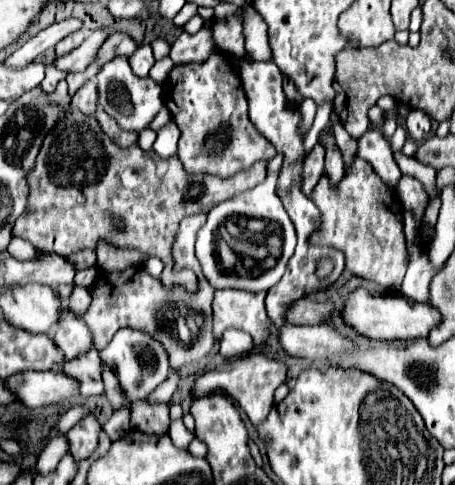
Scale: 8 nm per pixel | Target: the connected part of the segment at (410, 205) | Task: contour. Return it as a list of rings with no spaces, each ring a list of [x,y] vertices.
[[[402,176],[400,180],[400,194],[402,194],[402,206],[404,210],[412,210],[420,220],[424,216],[424,210],[428,206],[422,184],[410,176]]]

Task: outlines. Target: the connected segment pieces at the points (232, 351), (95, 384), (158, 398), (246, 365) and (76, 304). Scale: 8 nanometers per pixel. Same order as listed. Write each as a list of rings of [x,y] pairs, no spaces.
[[[237,329],[226,330],[222,336],[222,342],[220,342],[220,354],[226,360],[246,356],[246,352],[252,352],[252,348],[254,348],[252,336]]]
[[[90,350],[76,360],[70,360],[62,366],[62,370],[68,376],[74,376],[80,380],[80,394],[82,396],[102,396],[104,394],[104,382],[102,382],[102,360],[98,356],[98,350]]]
[[[172,370],[172,372],[170,372],[170,378],[168,378],[164,384],[160,384],[154,394],[148,396],[148,402],[150,402],[150,404],[156,404],[156,402],[166,402],[166,404],[168,404],[168,402],[170,402],[170,396],[172,396],[174,390],[178,388],[178,380],[180,380],[180,372],[178,372],[178,370]]]
[[[250,354],[250,356],[242,358],[242,360],[226,362],[226,364],[218,366],[218,368],[198,376],[194,386],[192,386],[192,390],[190,390],[190,394],[194,398],[194,396],[204,396],[204,394],[208,394],[212,390],[224,390],[232,398],[238,400],[242,410],[248,414],[250,422],[258,424],[258,422],[262,422],[268,416],[270,408],[274,406],[274,400],[272,400],[274,398],[274,390],[280,384],[284,384],[286,380],[288,380],[288,374],[286,374],[286,366],[282,362],[270,360],[264,354]]]
[[[76,286],[70,296],[70,310],[76,310],[74,316],[82,318],[86,314],[86,308],[90,306],[90,292],[82,286]]]

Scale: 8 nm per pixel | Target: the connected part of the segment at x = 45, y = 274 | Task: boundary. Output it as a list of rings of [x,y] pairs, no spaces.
[[[4,254],[4,284],[6,286],[22,286],[22,284],[70,284],[74,282],[74,266],[66,262],[64,256],[58,254],[42,254],[40,260],[34,262],[18,262],[10,254]]]

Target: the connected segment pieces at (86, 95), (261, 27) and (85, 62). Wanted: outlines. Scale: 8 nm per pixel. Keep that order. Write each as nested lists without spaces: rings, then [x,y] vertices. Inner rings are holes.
[[[88,80],[74,96],[72,96],[72,108],[84,112],[84,114],[94,114],[98,104],[98,92],[94,80]]]
[[[246,6],[242,10],[244,10],[246,52],[254,60],[272,60],[272,52],[268,46],[268,34],[266,34],[266,22],[252,6]]]
[[[100,28],[100,30],[94,30],[86,36],[86,40],[74,48],[74,52],[62,56],[62,58],[56,58],[52,64],[54,68],[62,70],[62,72],[84,72],[94,60],[96,60],[96,54],[98,50],[102,48],[102,44],[114,34],[114,30],[110,28]]]

